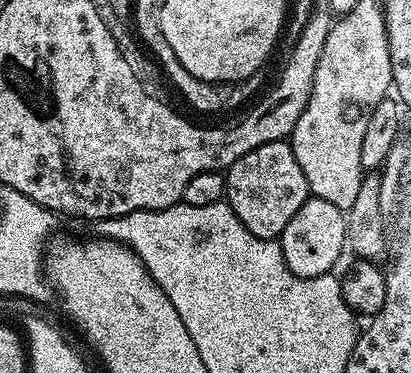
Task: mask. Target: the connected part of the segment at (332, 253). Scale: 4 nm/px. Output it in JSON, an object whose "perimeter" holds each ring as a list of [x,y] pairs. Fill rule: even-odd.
{"perimeter":[[[308,196],[301,211],[297,211],[297,215],[293,215],[293,219],[289,219],[285,231],[277,240],[285,255],[285,263],[289,263],[289,271],[293,271],[293,275],[316,277],[330,273],[336,268],[334,265],[338,263],[339,256],[342,255],[343,251],[345,253],[345,246],[348,244],[347,219],[344,210],[333,207],[333,203],[325,203],[325,199],[320,197]]]}

